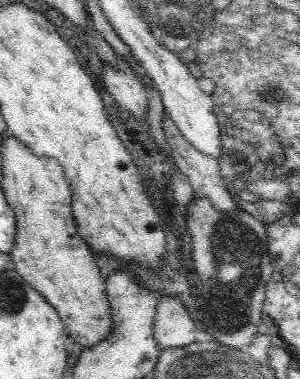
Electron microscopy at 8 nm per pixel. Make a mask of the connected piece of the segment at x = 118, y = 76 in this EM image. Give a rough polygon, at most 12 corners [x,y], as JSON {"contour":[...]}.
{"contour":[[101,60],[105,86],[119,108],[145,120],[147,91],[129,72]]}

